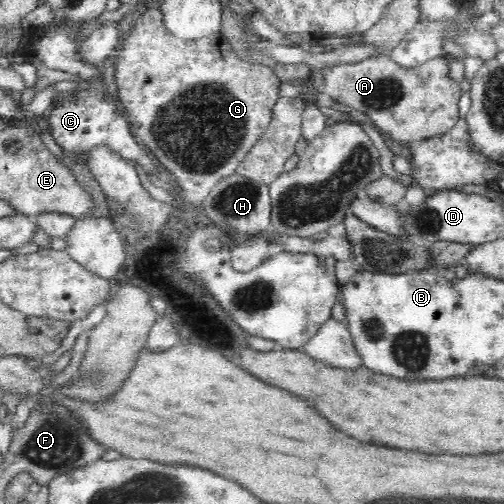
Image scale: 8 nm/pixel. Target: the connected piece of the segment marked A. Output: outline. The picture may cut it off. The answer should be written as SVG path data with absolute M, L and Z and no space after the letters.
M389 54L362 62L334 64L318 69L308 79L311 90L328 94L336 103L364 112L390 140L405 145L440 136L456 126L461 100L460 85L450 78L448 58L430 59L415 68L400 66Z

